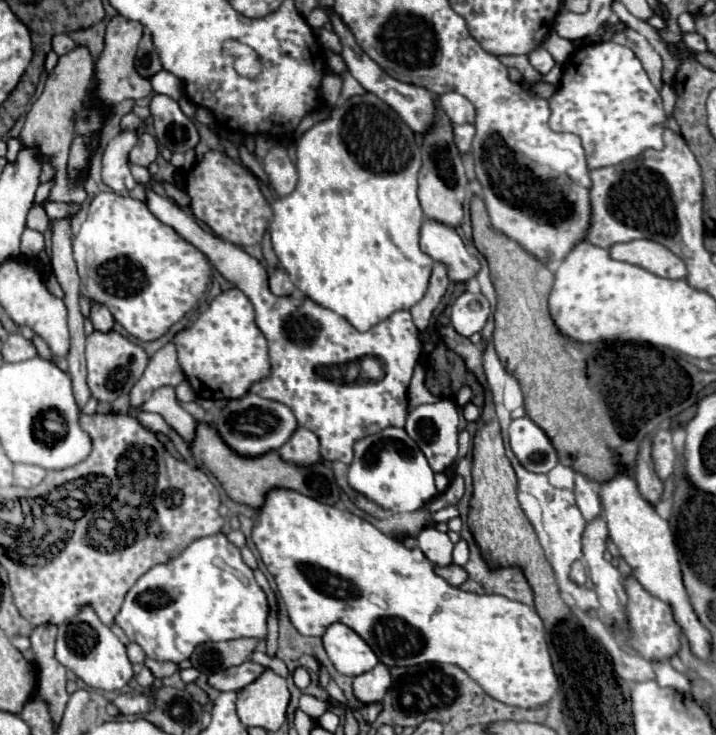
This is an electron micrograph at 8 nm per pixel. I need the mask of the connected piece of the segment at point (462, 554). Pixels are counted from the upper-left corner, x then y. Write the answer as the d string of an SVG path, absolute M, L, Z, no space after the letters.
M461 539L457 545L455 545L455 551L453 551L453 563L455 565L465 565L469 559L469 549L467 549L467 543Z

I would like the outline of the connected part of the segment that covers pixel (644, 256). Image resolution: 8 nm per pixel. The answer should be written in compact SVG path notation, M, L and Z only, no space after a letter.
M635 239L627 243L615 243L609 249L613 259L637 265L657 277L667 277L667 279L685 279L687 277L687 267L685 263L671 253L667 247L663 247L657 241L651 239Z

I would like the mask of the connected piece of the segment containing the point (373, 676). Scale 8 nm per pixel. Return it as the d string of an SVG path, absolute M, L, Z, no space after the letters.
M377 663L371 671L355 677L353 681L353 693L363 703L381 701L389 687L391 687L391 673L383 663Z

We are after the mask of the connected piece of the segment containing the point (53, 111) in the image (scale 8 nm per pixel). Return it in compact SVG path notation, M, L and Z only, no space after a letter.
M75 47L67 55L61 55L55 69L49 73L43 95L33 103L31 113L25 119L23 131L21 131L21 141L27 147L37 147L43 157L49 157L53 167L55 167L55 185L49 193L51 201L75 201L83 203L87 193L83 187L71 187L67 183L67 155L69 155L69 145L75 137L75 119L79 117L87 91L93 81L93 67L95 59L91 57L87 47Z

